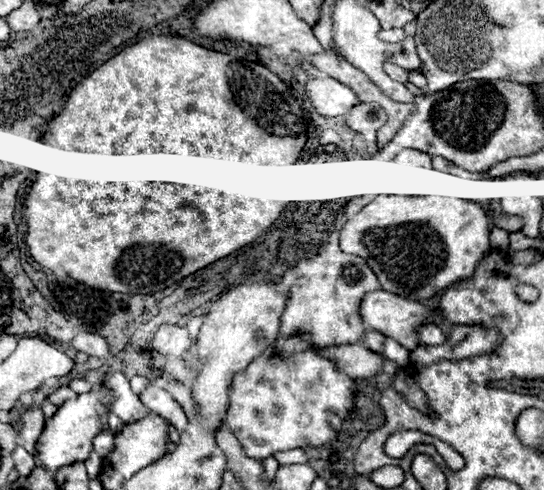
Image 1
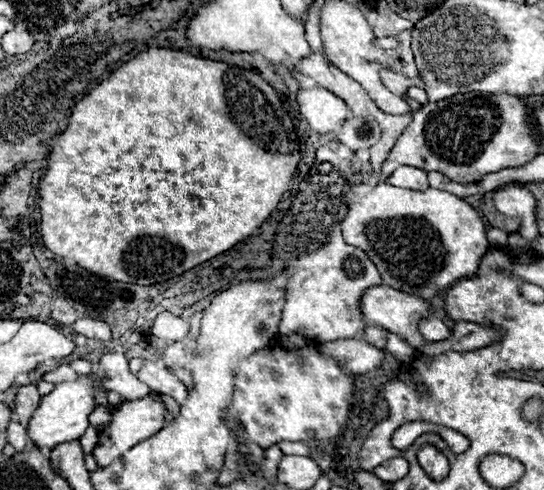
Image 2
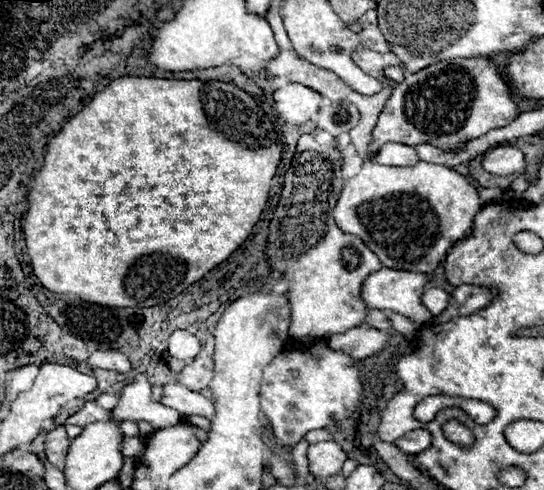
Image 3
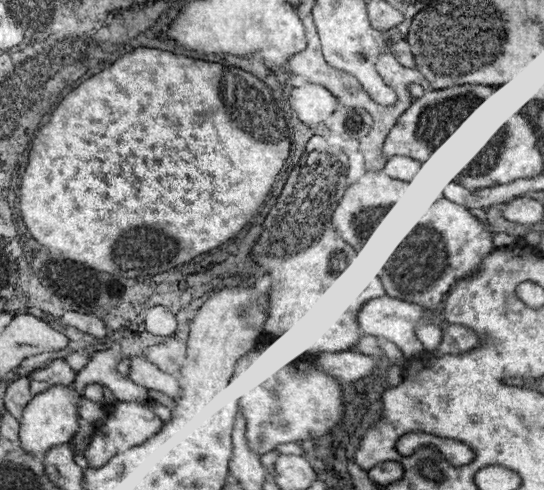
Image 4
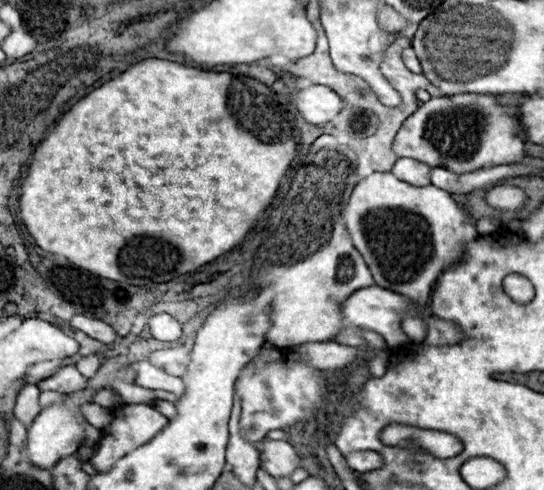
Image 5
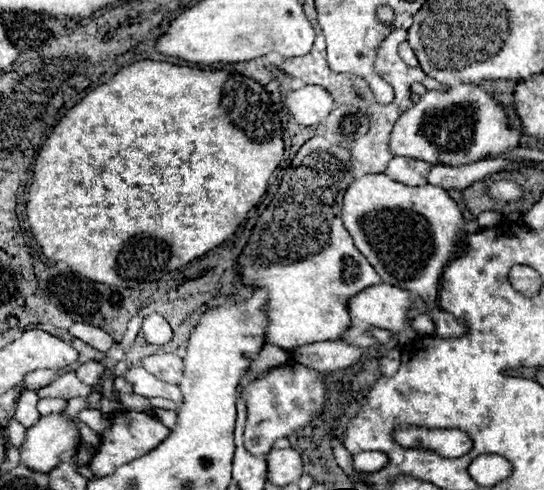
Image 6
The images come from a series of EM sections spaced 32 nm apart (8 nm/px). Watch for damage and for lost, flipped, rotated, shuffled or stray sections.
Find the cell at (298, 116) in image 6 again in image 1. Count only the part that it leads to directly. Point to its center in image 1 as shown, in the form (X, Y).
(333, 99)

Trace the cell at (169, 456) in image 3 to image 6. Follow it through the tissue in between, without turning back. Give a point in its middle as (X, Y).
(133, 434)

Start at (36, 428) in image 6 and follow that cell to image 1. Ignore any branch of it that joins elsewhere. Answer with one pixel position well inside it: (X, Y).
(69, 437)

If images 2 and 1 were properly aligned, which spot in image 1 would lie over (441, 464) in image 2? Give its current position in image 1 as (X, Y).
(436, 478)

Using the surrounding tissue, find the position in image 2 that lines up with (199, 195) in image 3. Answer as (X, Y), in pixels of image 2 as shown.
(206, 187)

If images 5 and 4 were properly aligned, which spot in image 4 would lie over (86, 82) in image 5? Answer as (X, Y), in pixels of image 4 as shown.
(75, 73)

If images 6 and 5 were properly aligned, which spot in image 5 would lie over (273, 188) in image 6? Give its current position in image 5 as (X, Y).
(283, 187)

